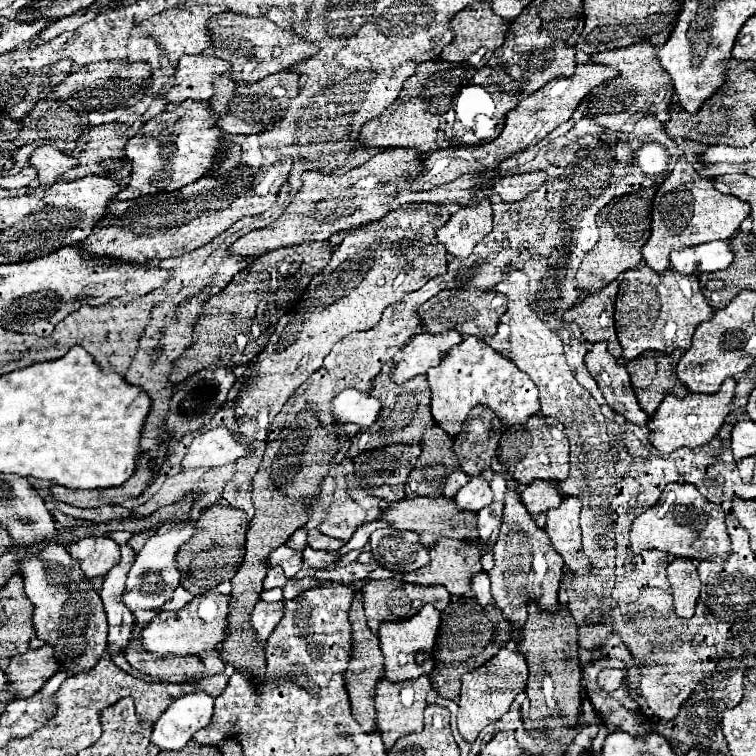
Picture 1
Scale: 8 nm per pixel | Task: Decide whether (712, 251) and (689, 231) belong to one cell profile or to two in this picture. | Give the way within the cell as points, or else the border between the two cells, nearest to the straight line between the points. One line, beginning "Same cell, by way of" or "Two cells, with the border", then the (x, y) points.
Two cells, with the border (671, 269), (670, 255), (675, 250), (688, 248), (691, 246), (698, 246), (699, 244), (706, 244), (707, 242), (712, 242), (715, 240), (729, 241)

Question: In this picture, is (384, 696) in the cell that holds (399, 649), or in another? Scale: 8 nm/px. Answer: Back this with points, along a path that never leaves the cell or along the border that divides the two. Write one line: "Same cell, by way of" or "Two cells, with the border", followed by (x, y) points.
Two cells, with the border (384, 677), (388, 678), (391, 682), (402, 682), (403, 680), (410, 680), (420, 678), (421, 676), (428, 676)

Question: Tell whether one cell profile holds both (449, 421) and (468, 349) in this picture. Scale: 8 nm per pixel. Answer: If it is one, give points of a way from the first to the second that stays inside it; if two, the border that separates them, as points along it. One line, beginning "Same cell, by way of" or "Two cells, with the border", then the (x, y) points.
Same cell, by way of (450, 374)

